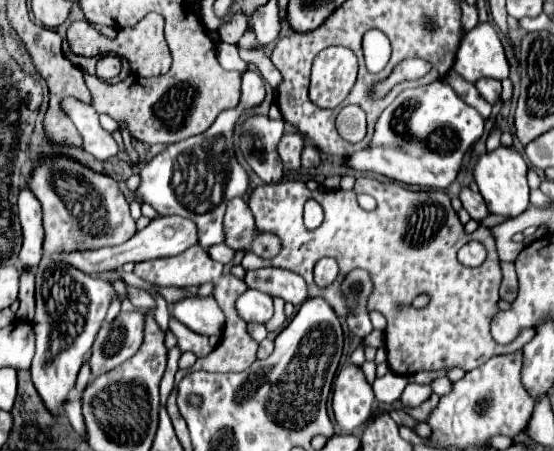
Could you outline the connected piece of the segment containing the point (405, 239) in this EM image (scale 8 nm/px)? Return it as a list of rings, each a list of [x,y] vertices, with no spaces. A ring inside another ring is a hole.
[[[359,177],[353,191],[309,191],[301,181],[283,181],[277,185],[257,187],[249,197],[249,207],[253,211],[257,231],[275,233],[281,241],[281,251],[271,259],[261,259],[247,251],[243,257],[245,269],[283,267],[301,275],[307,281],[309,297],[323,295],[341,319],[349,313],[347,299],[341,291],[343,277],[347,277],[351,269],[371,273],[373,285],[381,287],[381,291],[371,293],[367,299],[367,311],[377,309],[387,319],[385,347],[387,363],[393,373],[413,375],[445,367],[471,371],[493,355],[511,353],[509,345],[497,345],[489,333],[491,317],[499,311],[497,299],[503,279],[495,241],[485,227],[467,235],[449,203],[447,193],[435,189],[411,191],[395,181],[381,183],[369,177]],[[357,193],[373,195],[377,207],[373,211],[361,209],[355,199]],[[309,199],[315,199],[325,211],[325,223],[313,231],[303,225],[303,205]],[[469,241],[479,241],[487,249],[487,259],[479,267],[465,267],[457,261],[457,251]],[[323,257],[335,257],[341,271],[335,285],[321,291],[313,283],[313,267]],[[413,287],[417,289],[415,293],[431,295],[431,303],[427,307],[411,307]]]

